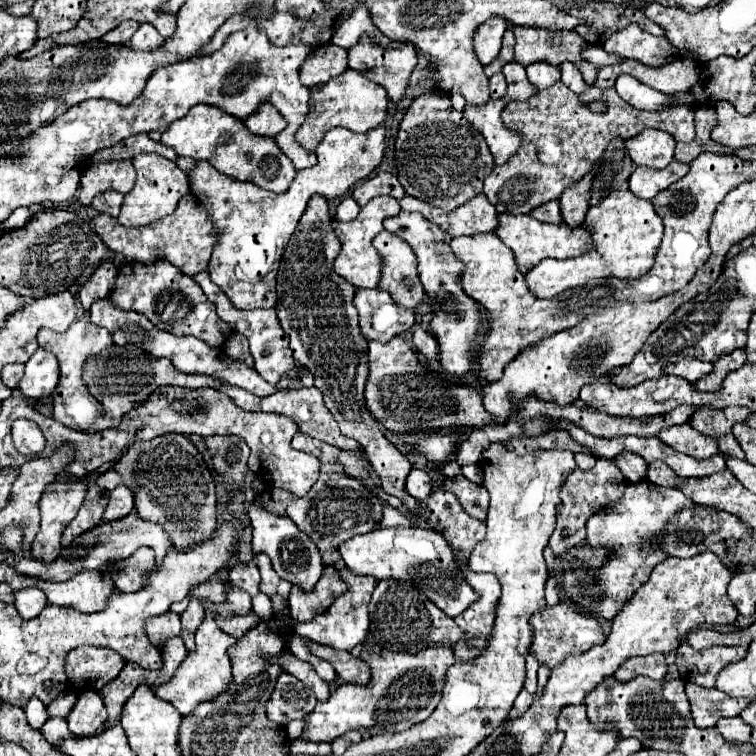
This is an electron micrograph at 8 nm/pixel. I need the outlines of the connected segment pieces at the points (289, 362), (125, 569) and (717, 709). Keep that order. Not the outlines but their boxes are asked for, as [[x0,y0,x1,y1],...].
[[194,270,304,384],[110,548,154,592],[686,684,752,728]]

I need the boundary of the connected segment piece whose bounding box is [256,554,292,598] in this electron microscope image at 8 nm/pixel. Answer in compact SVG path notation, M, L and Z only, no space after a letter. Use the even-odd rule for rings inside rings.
M258 554L258 556L256 556L256 566L258 566L260 576L262 576L260 590L262 590L266 596L280 594L282 598L288 598L292 584L286 582L286 580L282 580L282 578L274 572L274 568L272 568L272 564L270 564L270 558L268 558L266 554Z

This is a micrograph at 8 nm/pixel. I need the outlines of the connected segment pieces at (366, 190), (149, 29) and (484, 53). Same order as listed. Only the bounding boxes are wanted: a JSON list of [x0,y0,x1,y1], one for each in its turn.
[[352,172,406,206],[130,24,164,52],[474,16,506,66]]

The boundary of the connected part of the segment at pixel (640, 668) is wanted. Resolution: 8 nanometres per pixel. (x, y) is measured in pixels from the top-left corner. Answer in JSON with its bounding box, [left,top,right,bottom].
[614,654,666,682]

